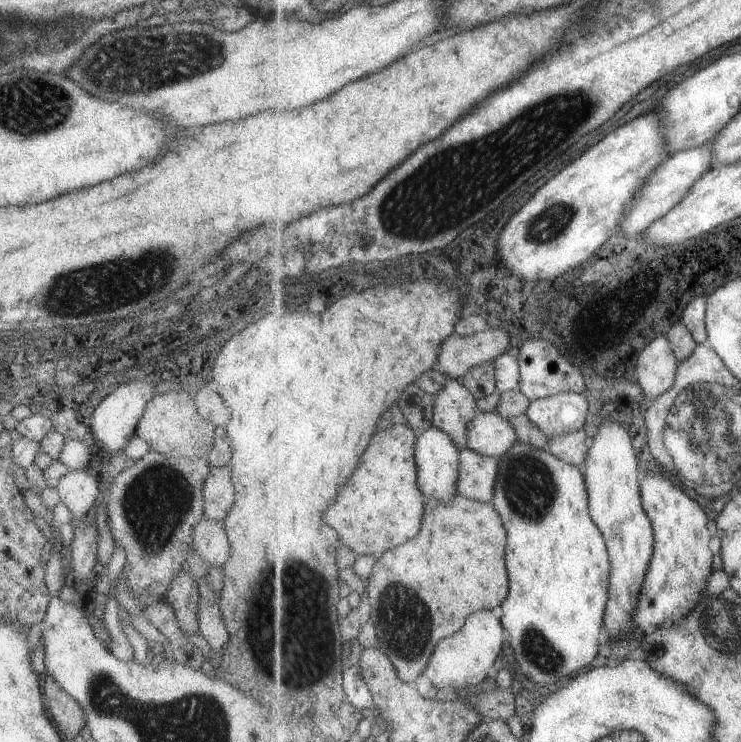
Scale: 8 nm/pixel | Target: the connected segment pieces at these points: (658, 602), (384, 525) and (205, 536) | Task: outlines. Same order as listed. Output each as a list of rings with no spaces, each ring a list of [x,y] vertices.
[[[649,472],[641,480],[641,486],[644,507],[652,520],[656,536],[653,558],[634,616],[634,624],[642,633],[646,630],[652,631],[659,627],[671,627],[671,624],[682,623],[696,609],[701,599],[707,595],[705,592],[709,577],[713,572],[713,556],[715,556],[713,550],[709,548],[709,542],[715,533],[715,528],[710,523],[710,516],[701,508],[701,504],[697,504],[693,498],[689,498],[689,494],[685,490],[681,490],[677,484],[673,484],[671,480],[665,480],[663,476],[655,476]]]
[[[408,423],[377,430],[373,435],[371,446],[367,448],[357,472],[343,486],[337,502],[325,512],[325,522],[329,522],[341,536],[341,542],[347,544],[345,550],[353,549],[359,554],[380,556],[391,548],[405,544],[419,534],[422,527],[427,500],[418,483],[418,466],[416,463],[416,444],[419,432]]]
[[[201,517],[193,527],[192,550],[207,566],[222,568],[230,553],[224,523]]]

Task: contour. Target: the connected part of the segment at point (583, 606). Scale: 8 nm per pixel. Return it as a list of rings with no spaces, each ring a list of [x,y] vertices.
[[[521,440],[499,458],[500,473],[492,503],[508,530],[506,566],[510,580],[507,600],[501,606],[501,619],[521,672],[534,682],[551,686],[590,668],[589,664],[602,652],[599,635],[605,626],[612,569],[608,543],[592,519],[588,486],[579,467]]]

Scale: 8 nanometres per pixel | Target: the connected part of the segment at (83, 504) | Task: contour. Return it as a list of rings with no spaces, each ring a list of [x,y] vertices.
[[[68,471],[57,481],[56,491],[60,501],[73,519],[89,515],[99,500],[99,480],[83,471]]]

